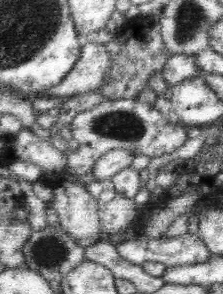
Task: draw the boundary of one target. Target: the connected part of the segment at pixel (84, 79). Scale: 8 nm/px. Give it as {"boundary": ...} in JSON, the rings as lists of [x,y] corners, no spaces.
{"boundary":[[[84,41],[81,45],[78,61],[72,71],[54,87],[48,87],[39,95],[70,97],[77,93],[88,93],[104,87],[108,80],[105,76],[110,70],[110,53],[100,41]]]}

